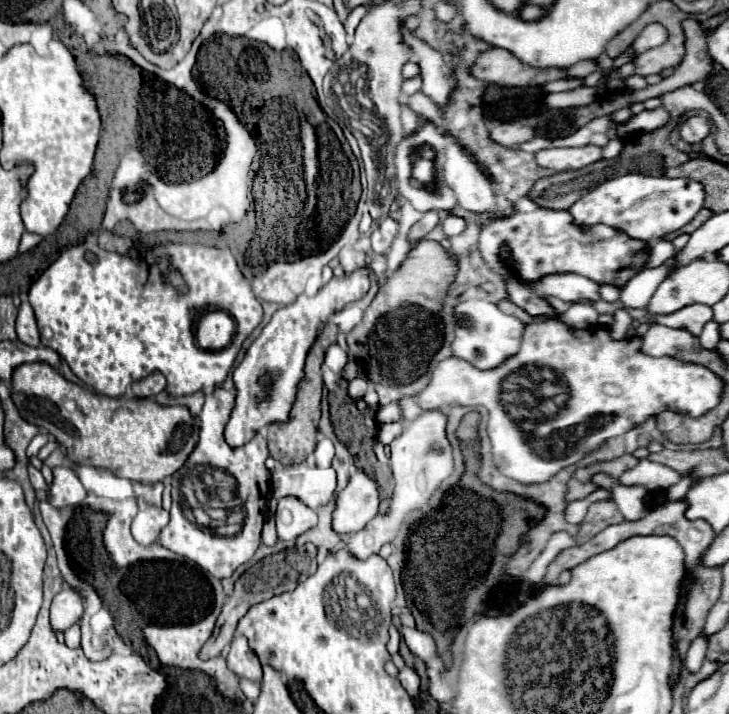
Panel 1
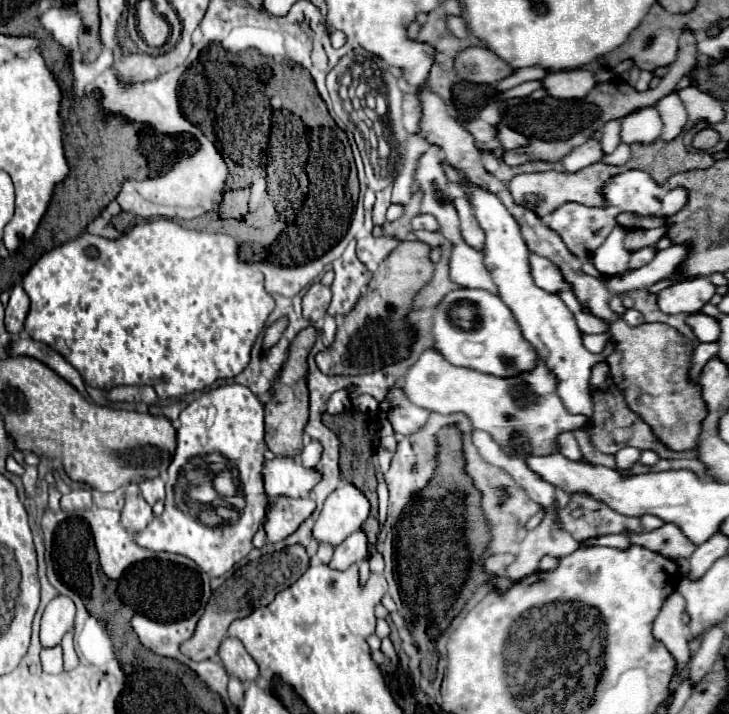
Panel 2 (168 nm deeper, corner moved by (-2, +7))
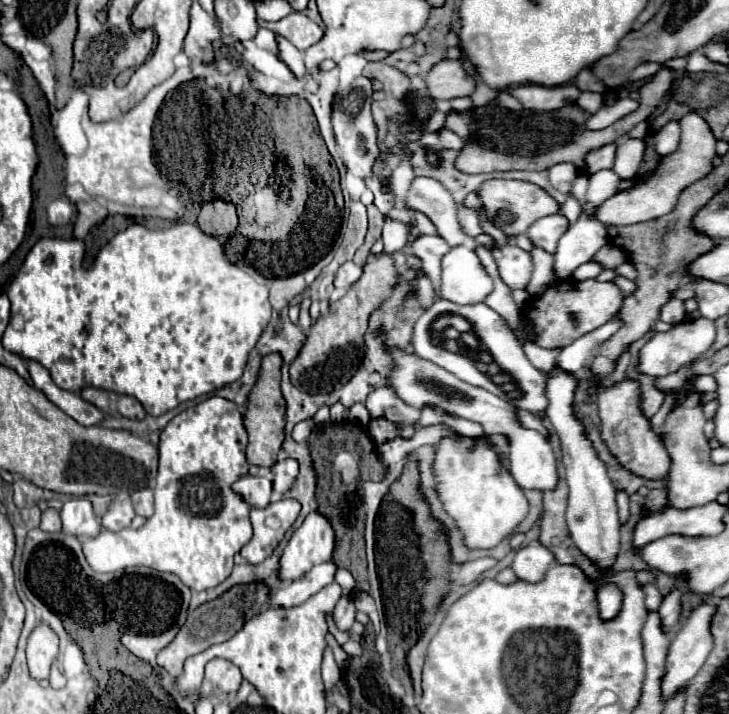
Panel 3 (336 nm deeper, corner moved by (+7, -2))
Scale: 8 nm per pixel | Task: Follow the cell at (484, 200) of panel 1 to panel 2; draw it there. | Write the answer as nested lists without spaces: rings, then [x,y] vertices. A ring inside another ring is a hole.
[[[464,177],[460,179],[460,189],[466,193],[474,209],[474,215],[486,233],[484,265],[488,265],[488,271],[492,273],[492,279],[498,285],[500,299],[510,307],[510,311],[514,313],[514,317],[522,327],[524,337],[536,347],[538,355],[556,375],[558,395],[562,397],[566,409],[570,413],[584,413],[592,417],[592,399],[588,393],[590,369],[594,363],[610,355],[616,348],[615,344],[609,342],[600,355],[590,353],[582,345],[582,333],[568,305],[556,293],[548,293],[532,281],[532,271],[528,269],[530,249],[528,245],[524,245],[524,237],[520,237],[520,227],[516,225],[516,219],[508,213],[508,209],[504,209],[502,201],[494,193],[480,189],[480,185],[472,185],[472,181]]]

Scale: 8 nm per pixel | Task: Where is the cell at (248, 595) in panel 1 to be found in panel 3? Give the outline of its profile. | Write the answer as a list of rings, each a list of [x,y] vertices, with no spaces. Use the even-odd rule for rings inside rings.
[[[251,584],[251,586],[233,586],[229,592],[225,592],[221,598],[211,600],[197,610],[189,612],[187,622],[181,626],[179,634],[157,654],[157,664],[165,668],[173,678],[177,678],[183,672],[183,662],[189,656],[195,656],[203,650],[207,650],[213,644],[225,642],[227,638],[235,636],[247,618],[251,618],[261,606],[267,602],[267,588],[263,584]]]

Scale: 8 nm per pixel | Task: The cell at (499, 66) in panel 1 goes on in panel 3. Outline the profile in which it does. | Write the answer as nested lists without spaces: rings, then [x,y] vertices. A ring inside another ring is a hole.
[[[441,60],[437,62],[425,78],[429,96],[433,100],[451,100],[469,96],[475,90],[475,82],[465,72],[459,60]]]

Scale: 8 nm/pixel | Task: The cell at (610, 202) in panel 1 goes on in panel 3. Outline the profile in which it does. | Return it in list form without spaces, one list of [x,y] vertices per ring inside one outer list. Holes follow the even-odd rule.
[[[553,214],[553,216],[539,218],[539,222],[533,222],[531,228],[527,230],[527,236],[531,242],[541,246],[543,250],[555,254],[555,246],[559,242],[559,238],[567,232],[567,228],[569,228],[569,224],[567,224],[565,216]]]

